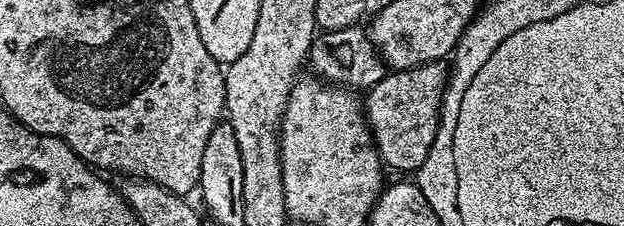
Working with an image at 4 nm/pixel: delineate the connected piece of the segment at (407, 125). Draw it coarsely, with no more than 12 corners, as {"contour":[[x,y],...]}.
{"contour":[[448,66],[387,72],[364,98],[387,167],[417,172]]}

